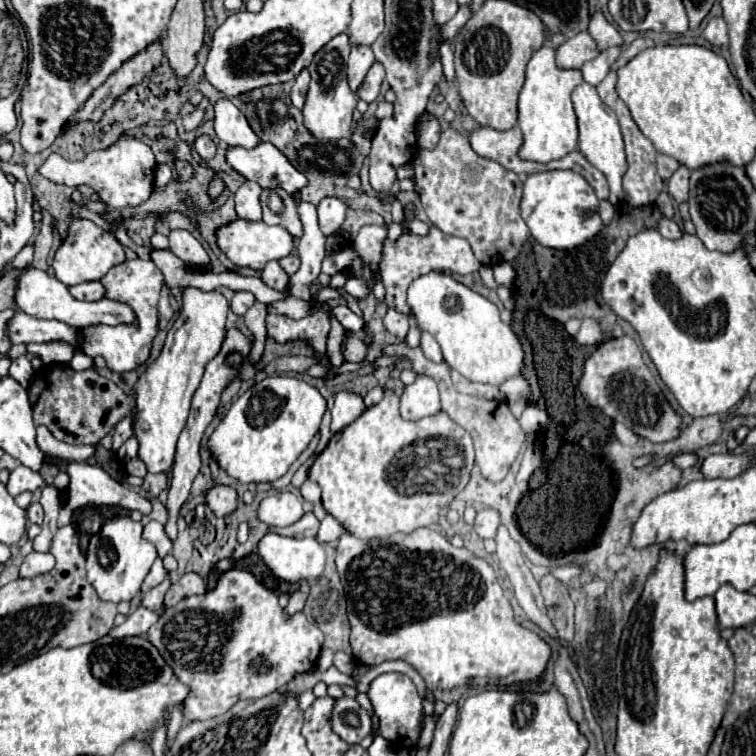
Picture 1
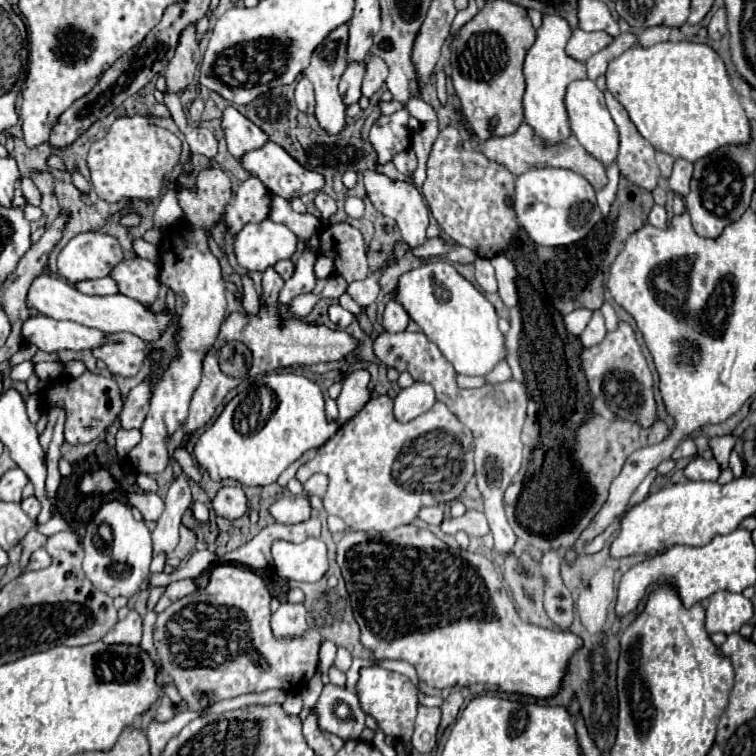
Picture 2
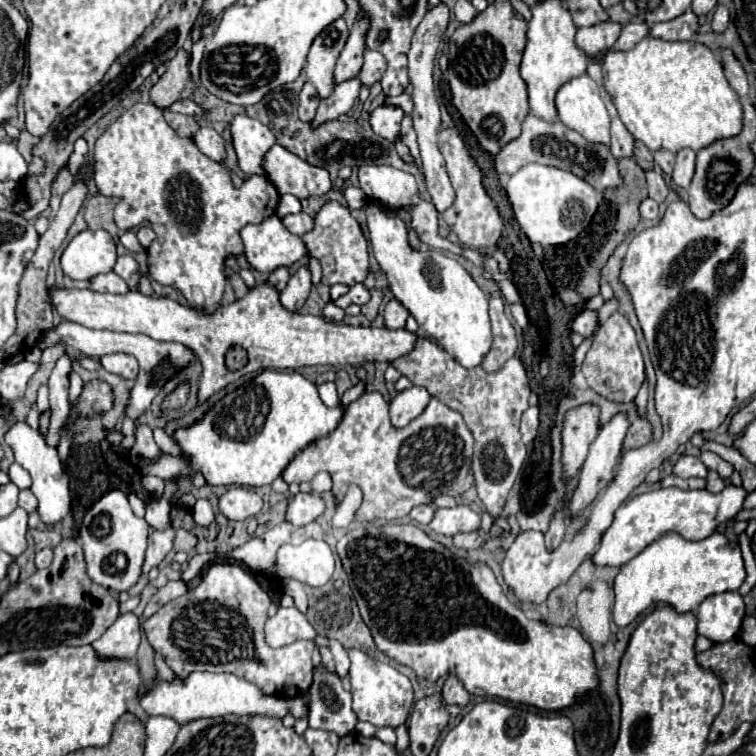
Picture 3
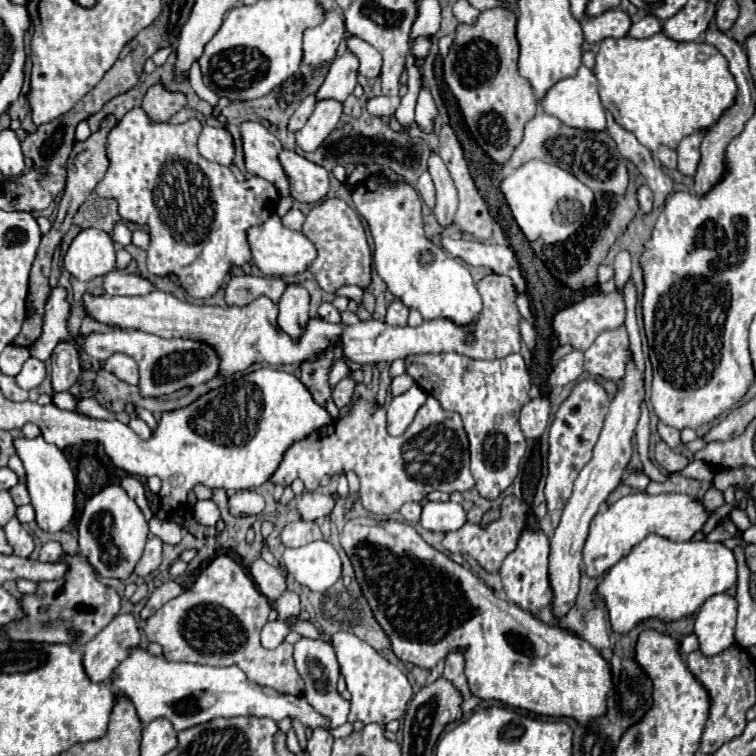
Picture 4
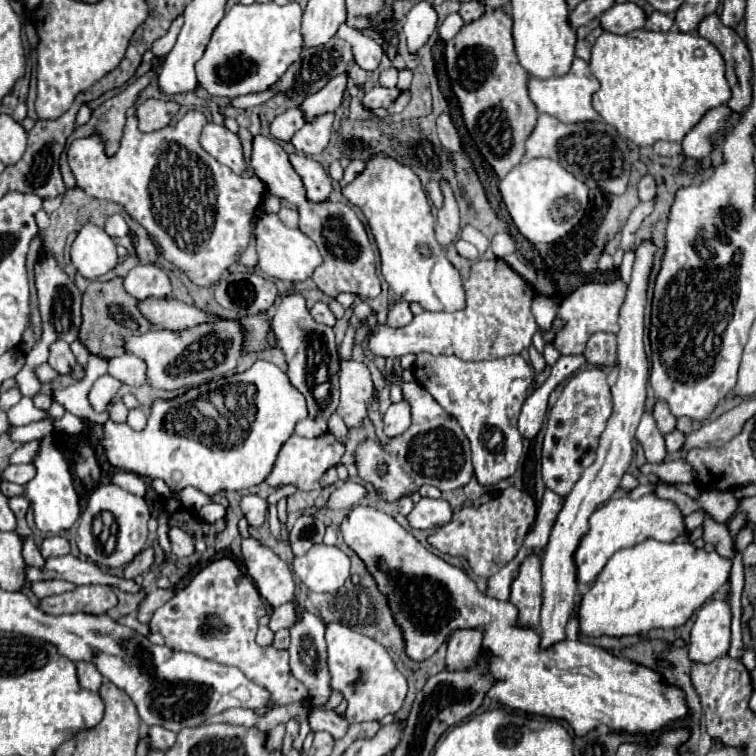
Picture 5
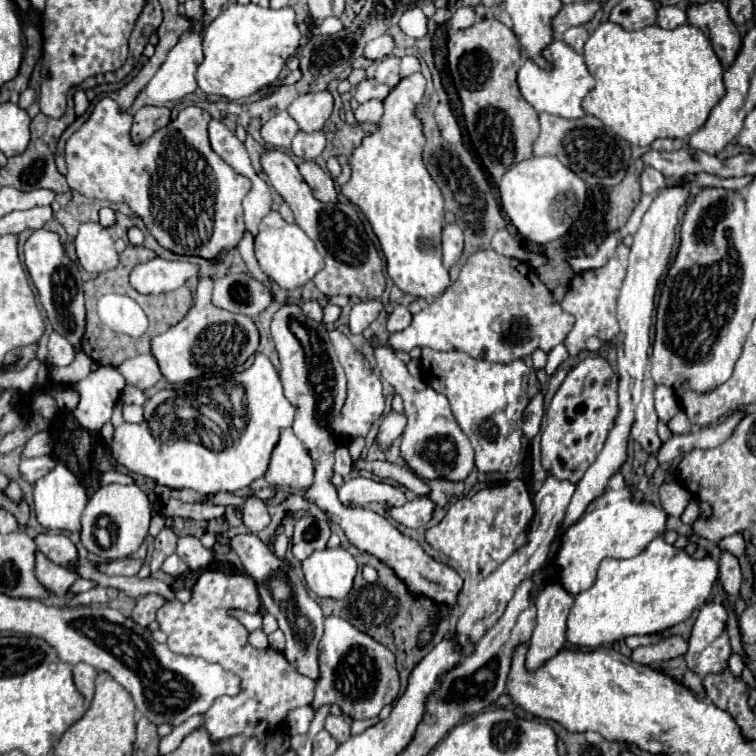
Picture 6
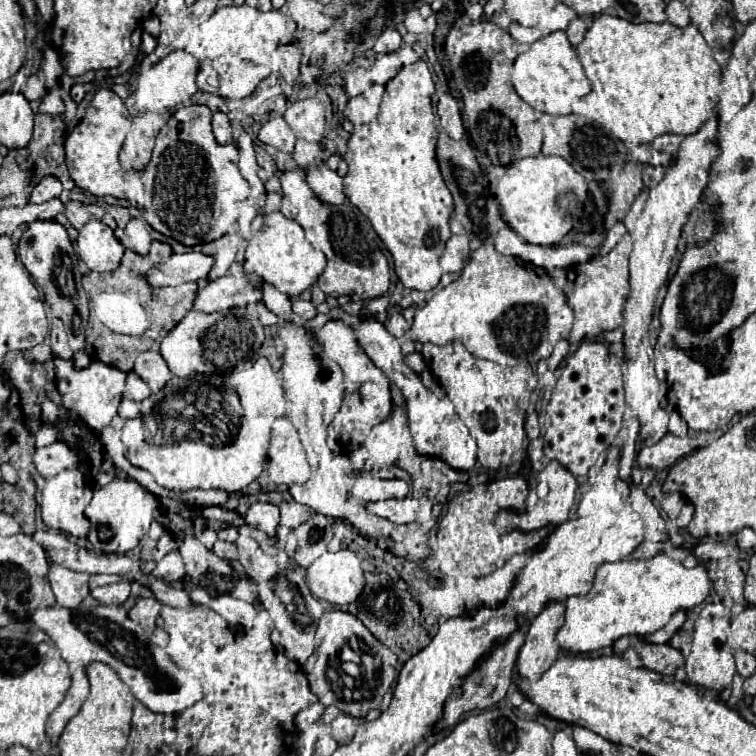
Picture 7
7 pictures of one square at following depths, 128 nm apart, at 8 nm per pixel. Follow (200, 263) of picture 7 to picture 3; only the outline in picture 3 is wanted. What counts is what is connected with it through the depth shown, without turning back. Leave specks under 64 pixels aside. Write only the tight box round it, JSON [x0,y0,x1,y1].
[90,272,130,294]

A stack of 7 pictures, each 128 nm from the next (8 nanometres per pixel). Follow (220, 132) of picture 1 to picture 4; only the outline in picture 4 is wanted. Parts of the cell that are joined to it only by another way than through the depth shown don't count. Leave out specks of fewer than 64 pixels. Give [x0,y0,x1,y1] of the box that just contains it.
[240,122,290,196]

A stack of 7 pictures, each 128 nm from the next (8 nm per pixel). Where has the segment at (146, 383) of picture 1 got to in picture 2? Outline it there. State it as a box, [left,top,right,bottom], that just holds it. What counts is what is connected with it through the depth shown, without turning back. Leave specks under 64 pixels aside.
[130,166,272,474]

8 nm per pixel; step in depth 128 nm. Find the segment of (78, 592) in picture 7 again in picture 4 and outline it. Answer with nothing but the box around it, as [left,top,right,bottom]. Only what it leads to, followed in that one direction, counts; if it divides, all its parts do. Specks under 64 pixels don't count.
[4,518,34,558]

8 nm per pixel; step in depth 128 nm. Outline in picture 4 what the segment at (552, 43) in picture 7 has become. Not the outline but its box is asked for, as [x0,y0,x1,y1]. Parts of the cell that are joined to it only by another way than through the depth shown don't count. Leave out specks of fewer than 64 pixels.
[540,66,606,130]

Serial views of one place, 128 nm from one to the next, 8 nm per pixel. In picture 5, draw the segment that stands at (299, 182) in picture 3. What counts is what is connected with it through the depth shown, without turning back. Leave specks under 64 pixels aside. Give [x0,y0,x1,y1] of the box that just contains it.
[290,154,332,202]

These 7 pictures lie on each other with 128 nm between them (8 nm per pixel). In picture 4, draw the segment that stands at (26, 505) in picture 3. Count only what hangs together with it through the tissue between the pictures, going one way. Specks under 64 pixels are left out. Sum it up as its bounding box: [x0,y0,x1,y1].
[10,482,30,506]

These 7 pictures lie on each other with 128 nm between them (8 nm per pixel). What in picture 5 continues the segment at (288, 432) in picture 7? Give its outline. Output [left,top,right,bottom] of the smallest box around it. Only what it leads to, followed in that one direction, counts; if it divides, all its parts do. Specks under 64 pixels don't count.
[266,434,344,490]

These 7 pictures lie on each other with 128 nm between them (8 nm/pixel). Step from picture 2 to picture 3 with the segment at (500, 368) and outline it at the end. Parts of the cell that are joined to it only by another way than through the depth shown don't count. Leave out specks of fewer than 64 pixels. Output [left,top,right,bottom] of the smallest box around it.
[482,292,518,372]

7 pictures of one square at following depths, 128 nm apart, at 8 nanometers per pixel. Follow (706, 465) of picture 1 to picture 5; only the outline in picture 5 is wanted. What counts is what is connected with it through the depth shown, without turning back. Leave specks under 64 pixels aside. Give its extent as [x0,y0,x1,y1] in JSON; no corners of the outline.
[636,412,666,462]

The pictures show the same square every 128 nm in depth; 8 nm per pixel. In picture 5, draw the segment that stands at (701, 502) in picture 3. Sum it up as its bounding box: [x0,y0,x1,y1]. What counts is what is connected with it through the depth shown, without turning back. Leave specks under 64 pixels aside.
[574,492,686,584]

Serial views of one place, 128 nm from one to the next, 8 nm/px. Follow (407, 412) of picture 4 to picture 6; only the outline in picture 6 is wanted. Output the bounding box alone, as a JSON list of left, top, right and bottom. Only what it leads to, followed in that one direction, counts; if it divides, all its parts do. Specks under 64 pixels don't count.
[374,412,406,452]

